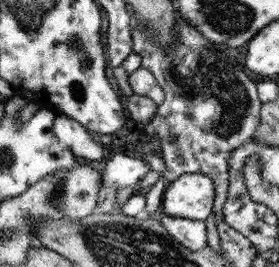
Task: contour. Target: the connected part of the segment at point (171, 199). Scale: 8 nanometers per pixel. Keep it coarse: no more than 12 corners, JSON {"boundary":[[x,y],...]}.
{"boundary":[[182,174],[167,184],[167,216],[205,221],[214,183]]}

